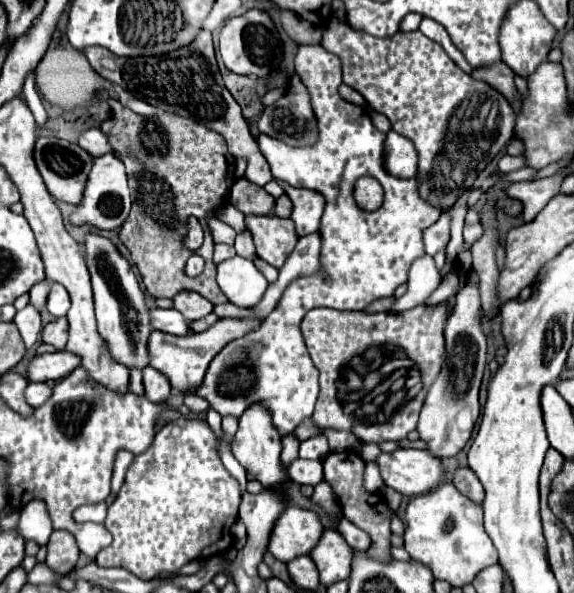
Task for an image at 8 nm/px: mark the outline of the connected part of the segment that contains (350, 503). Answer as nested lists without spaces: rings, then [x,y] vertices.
[[[333,451],[327,455],[327,461],[323,461],[323,467],[327,471],[325,481],[331,485],[331,489],[337,495],[337,501],[343,509],[343,517],[349,519],[353,525],[359,529],[367,531],[371,537],[371,547],[365,551],[373,559],[381,563],[393,561],[391,555],[391,529],[389,529],[389,519],[395,515],[395,511],[389,507],[385,497],[381,493],[369,493],[363,485],[363,471],[365,471],[365,461],[355,453],[355,451]]]

